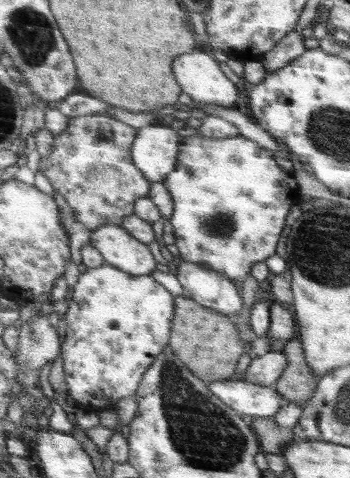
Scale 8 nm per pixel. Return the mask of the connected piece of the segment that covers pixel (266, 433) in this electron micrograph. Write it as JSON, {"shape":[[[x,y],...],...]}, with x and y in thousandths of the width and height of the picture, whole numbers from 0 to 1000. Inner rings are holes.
{"shape":[[[726,872],[723,895],[743,912],[751,950],[800,950],[840,925],[831,900],[791,891],[783,872]]]}

